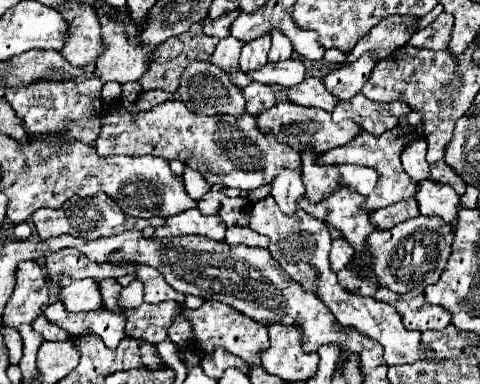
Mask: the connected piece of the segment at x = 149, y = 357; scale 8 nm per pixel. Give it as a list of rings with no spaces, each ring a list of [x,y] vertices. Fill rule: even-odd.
[[[145,344],[143,348],[141,348],[141,356],[143,356],[143,364],[147,366],[147,368],[159,368],[163,362],[161,362],[161,358],[159,358],[159,354],[157,354],[157,350],[155,348],[151,348],[151,344]]]

